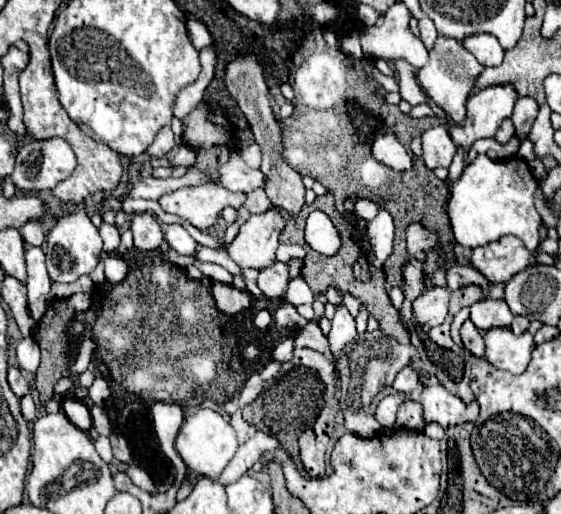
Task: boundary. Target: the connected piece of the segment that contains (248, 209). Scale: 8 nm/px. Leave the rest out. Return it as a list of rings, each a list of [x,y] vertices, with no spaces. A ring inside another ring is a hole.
[[[254,189],[254,193],[246,195],[246,201],[242,203],[242,207],[236,211],[238,217],[232,225],[228,225],[228,231],[238,231],[240,225],[254,213],[264,213],[270,207],[270,199],[266,197],[264,189]]]

